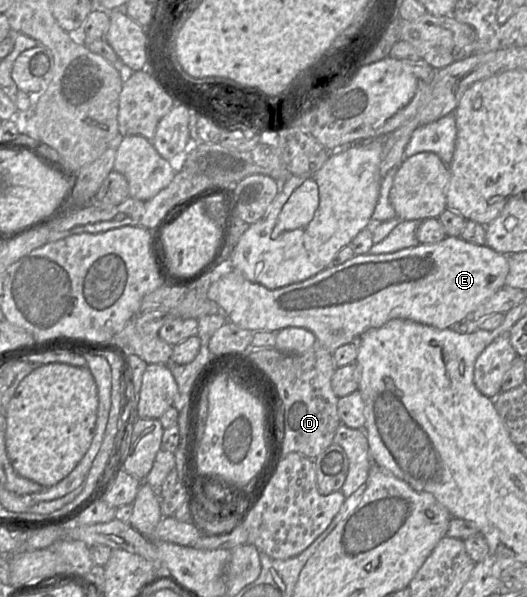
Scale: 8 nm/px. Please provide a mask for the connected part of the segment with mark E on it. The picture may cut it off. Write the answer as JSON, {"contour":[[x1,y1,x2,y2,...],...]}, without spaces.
{"contour":[[446,236,434,244,419,243,392,253,359,254,339,265,330,265,313,277,278,289,268,289,250,282,238,271,231,271,209,287,207,297,216,302,227,321,251,330,279,331,286,327,302,327,314,333,330,353,340,346,357,341,372,328,378,328,392,319,407,319,438,329,452,327,464,321,484,301,505,286,509,272,507,255,489,246,476,245,460,236]]}

